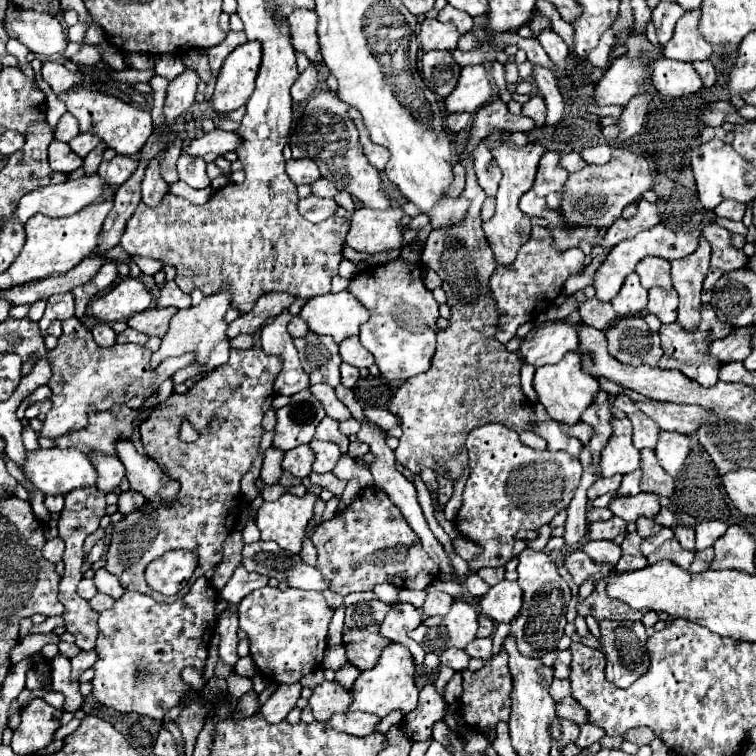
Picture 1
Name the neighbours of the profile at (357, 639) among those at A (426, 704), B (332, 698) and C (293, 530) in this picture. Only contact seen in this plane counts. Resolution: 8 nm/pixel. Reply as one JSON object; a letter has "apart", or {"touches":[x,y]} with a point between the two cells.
{"A":"apart","B":"apart","C":"apart"}

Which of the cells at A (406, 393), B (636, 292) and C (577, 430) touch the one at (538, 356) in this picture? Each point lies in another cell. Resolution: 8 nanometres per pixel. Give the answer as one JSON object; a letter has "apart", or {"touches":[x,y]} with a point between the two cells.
{"A":{"touches":[519,358]},"B":"apart","C":"apart"}

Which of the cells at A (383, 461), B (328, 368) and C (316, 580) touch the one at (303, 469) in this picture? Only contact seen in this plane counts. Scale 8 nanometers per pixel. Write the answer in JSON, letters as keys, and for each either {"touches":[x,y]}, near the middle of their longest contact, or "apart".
{"A":"apart","B":"apart","C":"apart"}

